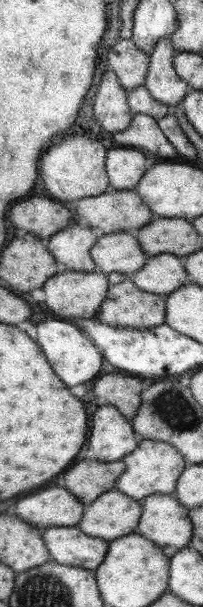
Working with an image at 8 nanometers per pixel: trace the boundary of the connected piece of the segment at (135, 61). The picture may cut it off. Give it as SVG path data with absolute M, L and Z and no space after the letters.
M119 38L108 51L108 69L116 74L120 87L127 92L144 86L149 55L140 51L130 39Z

